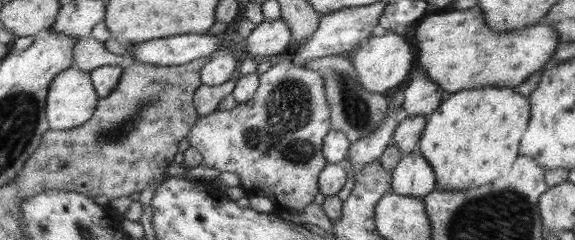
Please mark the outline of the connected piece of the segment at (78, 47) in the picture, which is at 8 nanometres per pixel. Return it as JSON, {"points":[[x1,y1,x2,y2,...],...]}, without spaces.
{"points":[[91,36,77,40,72,52,73,67,88,73,96,67,124,66,130,62,128,57,109,51,104,44]]}

